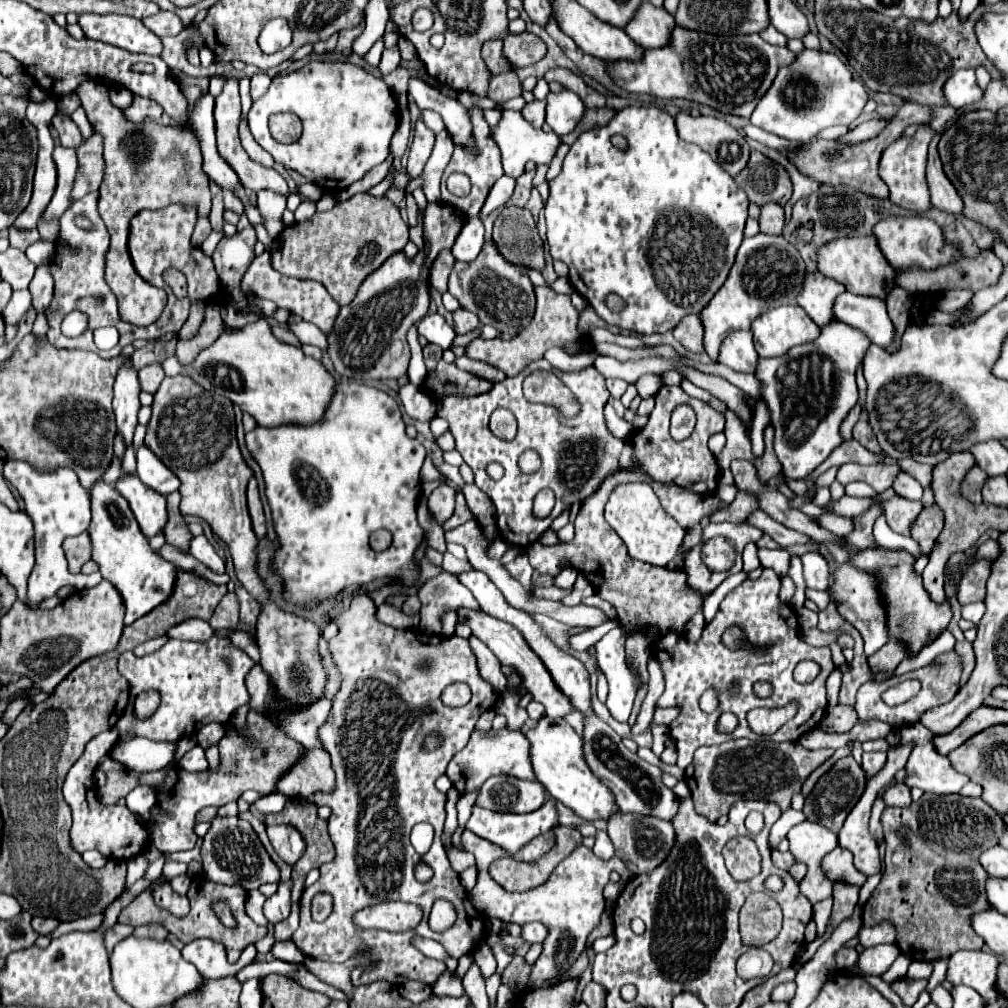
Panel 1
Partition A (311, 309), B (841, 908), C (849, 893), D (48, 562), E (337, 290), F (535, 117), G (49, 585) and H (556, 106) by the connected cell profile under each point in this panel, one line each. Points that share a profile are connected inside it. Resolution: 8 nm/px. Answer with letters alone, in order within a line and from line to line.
A
B C
D G
E
F
H

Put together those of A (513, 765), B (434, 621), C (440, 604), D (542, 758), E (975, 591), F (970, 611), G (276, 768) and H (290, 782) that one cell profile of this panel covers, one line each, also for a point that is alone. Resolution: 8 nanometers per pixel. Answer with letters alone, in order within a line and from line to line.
A
B C
D
E
F
G
H

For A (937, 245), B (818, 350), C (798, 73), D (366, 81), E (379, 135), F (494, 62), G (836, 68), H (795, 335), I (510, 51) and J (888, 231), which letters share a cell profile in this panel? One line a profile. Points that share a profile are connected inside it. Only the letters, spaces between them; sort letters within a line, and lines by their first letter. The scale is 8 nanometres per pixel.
A J
B
C G
D E
F
H
I

